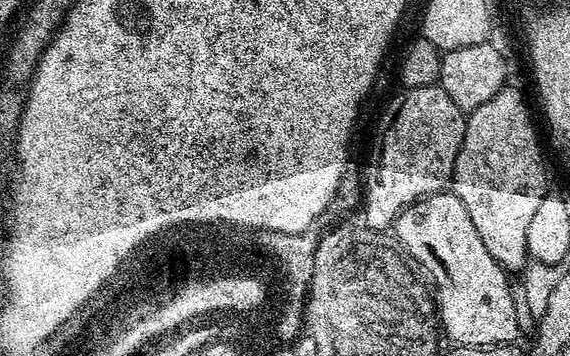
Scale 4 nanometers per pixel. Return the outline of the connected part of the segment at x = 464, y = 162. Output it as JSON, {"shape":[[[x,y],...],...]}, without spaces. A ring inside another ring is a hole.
{"shape":[[[513,84],[505,85],[487,104],[468,111],[451,192],[467,208],[467,216],[471,216],[475,232],[479,232],[479,240],[483,240],[483,248],[491,252],[501,269],[524,271],[530,261],[527,230],[547,190],[537,130],[524,96]]]}

